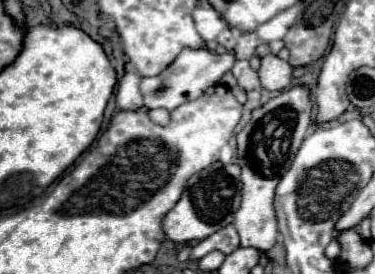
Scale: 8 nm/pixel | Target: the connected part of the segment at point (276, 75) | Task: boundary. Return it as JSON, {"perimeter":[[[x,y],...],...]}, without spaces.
{"perimeter":[[[266,54],[262,60],[260,60],[260,70],[258,70],[258,76],[260,76],[260,82],[266,90],[284,90],[290,80],[292,80],[292,66],[284,60],[280,60],[278,56],[274,54]]]}

